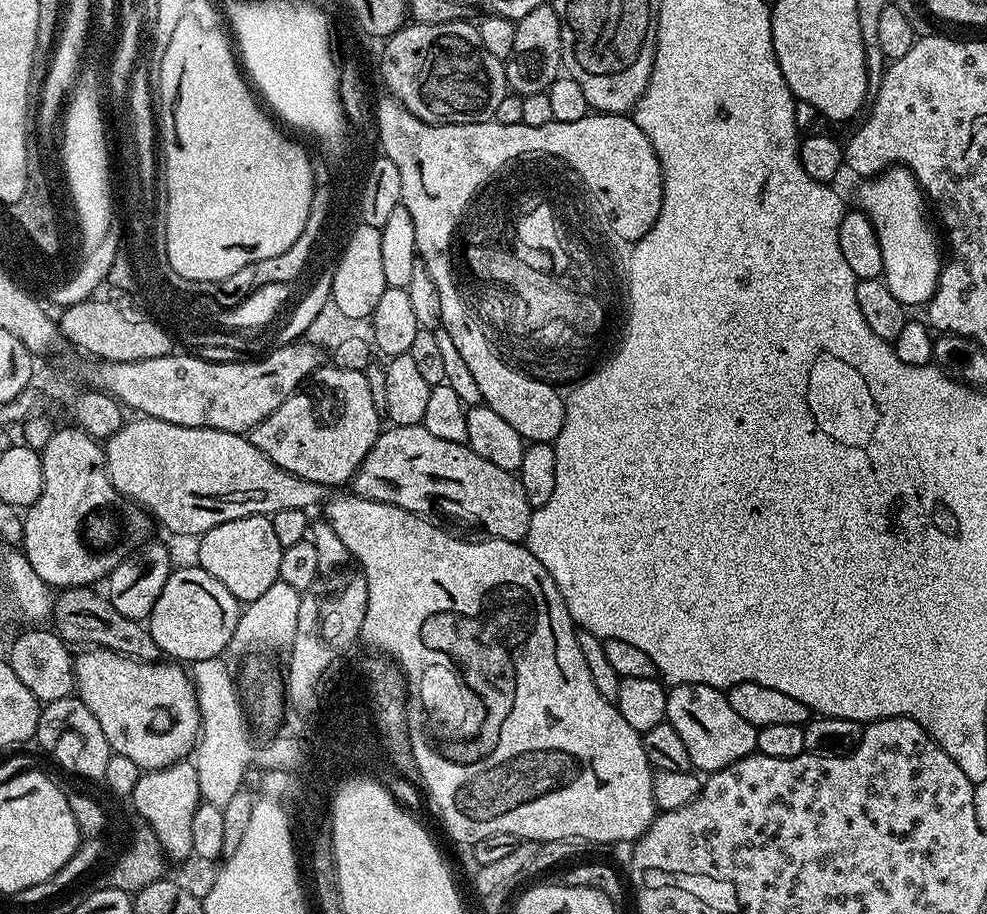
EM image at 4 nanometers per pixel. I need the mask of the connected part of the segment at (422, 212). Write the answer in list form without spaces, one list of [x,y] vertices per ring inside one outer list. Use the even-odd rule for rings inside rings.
[[[384,94],[380,101],[375,101],[374,115],[379,151],[394,166],[398,166],[398,178],[402,178],[400,199],[410,210],[410,218],[414,218],[414,238],[419,263],[432,268],[432,236],[440,236],[444,244],[448,244],[448,232],[452,232],[452,220],[456,220],[456,212],[464,208],[464,200],[472,196],[472,188],[480,184],[480,180],[488,180],[508,156],[516,156],[516,152],[532,152],[540,148],[544,152],[556,152],[564,156],[564,160],[572,160],[576,168],[580,168],[584,180],[592,184],[596,196],[604,203],[604,209],[610,214],[616,232],[624,234],[630,228],[635,235],[644,232],[652,217],[658,215],[664,205],[664,175],[658,162],[658,154],[654,154],[654,146],[650,138],[637,126],[635,119],[628,114],[589,114],[578,118],[578,122],[558,122],[552,120],[546,126],[526,126],[525,124],[427,124],[402,107],[391,94]]]

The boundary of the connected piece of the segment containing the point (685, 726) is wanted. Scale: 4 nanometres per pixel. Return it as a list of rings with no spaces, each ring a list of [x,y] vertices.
[[[674,684],[667,689],[666,723],[674,726],[690,754],[693,769],[711,774],[756,751],[756,728],[730,707],[721,689],[705,684]]]

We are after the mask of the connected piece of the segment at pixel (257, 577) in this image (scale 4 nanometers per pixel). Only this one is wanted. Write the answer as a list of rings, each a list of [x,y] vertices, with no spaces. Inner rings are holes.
[[[247,516],[246,518],[234,518],[234,522],[222,522],[222,526],[214,526],[214,530],[204,533],[199,537],[198,544],[200,549],[197,550],[196,556],[199,567],[205,568],[234,598],[241,602],[251,602],[262,598],[270,586],[280,578],[280,567],[282,566],[282,554],[284,547],[278,542],[278,537],[274,535],[274,526],[271,519],[267,516]]]

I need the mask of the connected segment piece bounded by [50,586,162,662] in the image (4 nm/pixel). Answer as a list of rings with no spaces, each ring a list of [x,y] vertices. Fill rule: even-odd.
[[[92,586],[65,588],[53,599],[50,620],[51,623],[56,623],[56,635],[72,646],[80,644],[79,646],[105,648],[123,656],[133,656],[135,660],[159,661],[162,653],[154,642],[147,623],[118,614],[109,597],[104,594],[99,596],[96,590]]]

